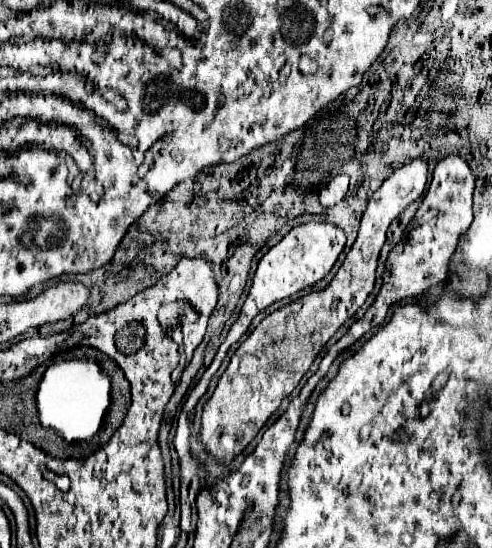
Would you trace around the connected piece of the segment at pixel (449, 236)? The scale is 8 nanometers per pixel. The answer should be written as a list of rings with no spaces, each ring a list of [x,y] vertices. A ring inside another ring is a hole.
[[[449,154],[449,156],[445,156],[443,160],[437,162],[437,166],[433,170],[431,184],[429,184],[429,188],[427,188],[427,192],[423,196],[423,202],[417,208],[415,218],[407,226],[407,236],[405,236],[403,242],[399,242],[403,246],[397,248],[397,250],[393,250],[393,254],[389,256],[389,278],[385,278],[381,294],[375,298],[375,302],[371,304],[371,308],[367,310],[367,314],[361,320],[353,322],[351,328],[349,328],[349,332],[339,342],[335,342],[329,348],[329,352],[323,357],[318,370],[308,379],[298,395],[303,396],[305,394],[305,406],[311,392],[314,391],[319,381],[327,374],[333,360],[339,356],[339,352],[343,352],[345,348],[353,345],[353,342],[359,340],[369,328],[379,326],[385,320],[387,308],[391,304],[407,298],[407,294],[409,294],[409,298],[411,296],[423,298],[427,294],[427,290],[431,290],[433,286],[437,286],[437,284],[441,284],[441,282],[447,280],[447,276],[449,276],[449,260],[451,260],[451,256],[453,256],[453,252],[457,248],[457,240],[459,240],[459,236],[463,232],[469,230],[469,226],[473,222],[473,212],[471,212],[471,194],[473,194],[473,188],[475,188],[473,172],[471,172],[469,164],[459,154]],[[401,252],[411,254],[411,256],[405,258],[405,256],[401,256]]]

